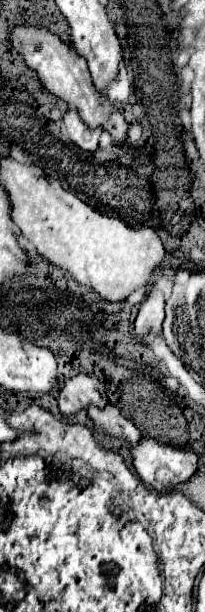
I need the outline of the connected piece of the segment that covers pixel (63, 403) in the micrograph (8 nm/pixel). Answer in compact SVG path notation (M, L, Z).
M79 373L63 383L63 387L59 389L57 401L59 401L61 415L71 417L73 413L77 413L77 409L83 409L89 405L105 407L107 395L105 395L105 389L97 377Z

